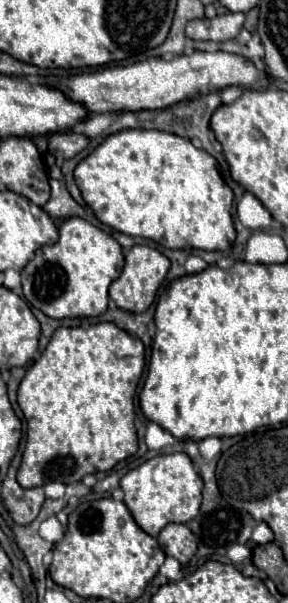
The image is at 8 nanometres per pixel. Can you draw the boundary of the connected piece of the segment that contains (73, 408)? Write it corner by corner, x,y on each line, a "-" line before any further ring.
97,323
89,329
59,327
41,357
31,365
19,385
19,407
27,419
27,445
17,473
21,487
37,487
49,481
77,483
87,473
109,471
137,451
133,397
145,367
143,341
115,323

